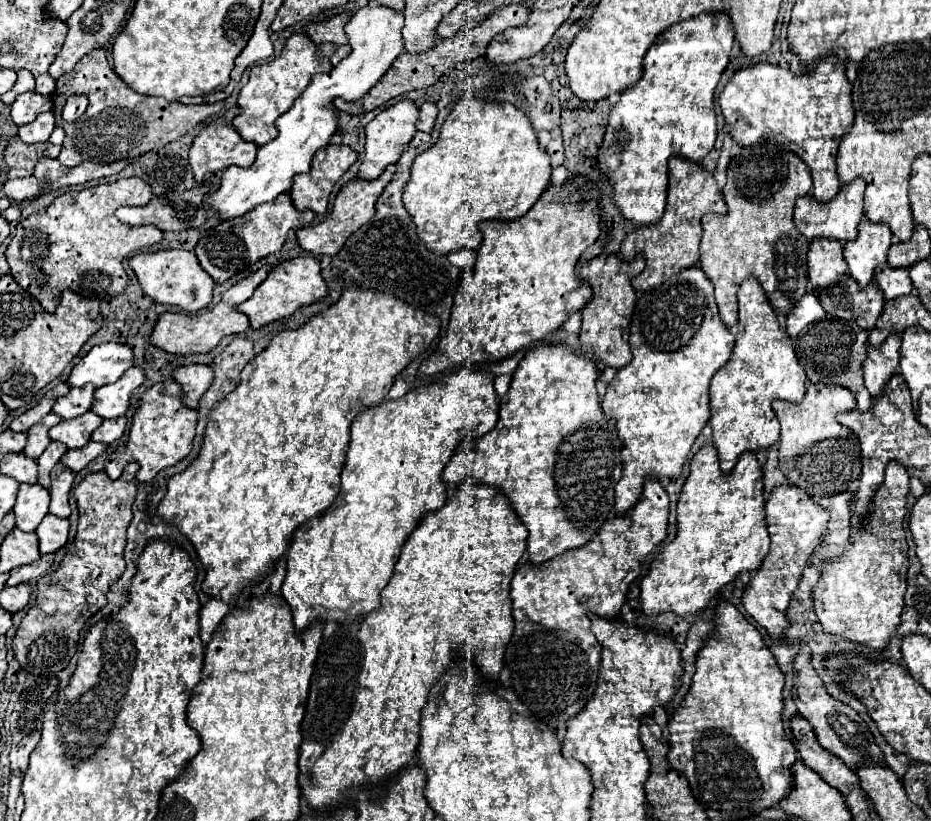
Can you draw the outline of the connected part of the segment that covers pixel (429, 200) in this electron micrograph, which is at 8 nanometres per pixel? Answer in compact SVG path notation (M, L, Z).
M463 97L455 107L453 111L449 113L447 121L443 123L443 129L441 129L441 135L439 135L439 141L429 147L427 151L423 151L421 155L417 155L417 159L413 161L411 165L411 179L407 181L405 189L403 189L403 205L405 209L409 211L415 227L417 227L417 237L425 243L425 247L429 247L429 251L433 251L435 255L449 255L457 249L463 249L463 247L469 247L469 249L479 249L481 245L481 233L479 233L479 223L481 221L513 221L513 219L519 219L521 215L525 215L533 203L537 203L537 199L543 195L543 191L547 189L549 185L549 177L551 177L551 163L549 163L549 155L545 151L539 149L539 143L537 143L537 137L535 137L535 131L527 119L525 113L521 113L517 107L509 105L509 103L487 103L487 101L479 101L479 99L473 99L473 97Z

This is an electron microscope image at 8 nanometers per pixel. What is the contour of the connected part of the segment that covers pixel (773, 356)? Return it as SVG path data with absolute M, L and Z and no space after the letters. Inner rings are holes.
M755 279L743 281L737 297L739 297L739 323L737 323L737 339L735 339L733 355L727 361L727 365L715 373L715 377L711 379L711 389L709 389L709 405L711 405L709 425L713 429L713 443L719 453L721 471L725 475L737 463L739 455L743 455L747 451L767 453L771 447L775 447L779 443L779 421L777 421L771 405L777 399L799 403L805 395L805 383L807 383L805 371L797 363L795 351L791 347L791 339L787 333L781 331L777 315L771 309L759 281L755 281Z

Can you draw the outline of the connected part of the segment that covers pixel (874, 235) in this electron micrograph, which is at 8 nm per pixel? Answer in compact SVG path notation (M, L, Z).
M863 219L859 223L859 235L853 243L843 245L843 255L849 265L849 275L867 287L875 279L875 269L887 263L887 251L893 245L893 233L883 223L871 223Z

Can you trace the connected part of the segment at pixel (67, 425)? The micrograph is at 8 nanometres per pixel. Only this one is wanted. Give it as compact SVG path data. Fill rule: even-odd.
M87 411L85 415L79 415L77 419L61 421L53 429L49 429L49 437L53 441L65 443L69 449L79 449L85 443L89 443L91 433L101 425L101 417L93 411Z

